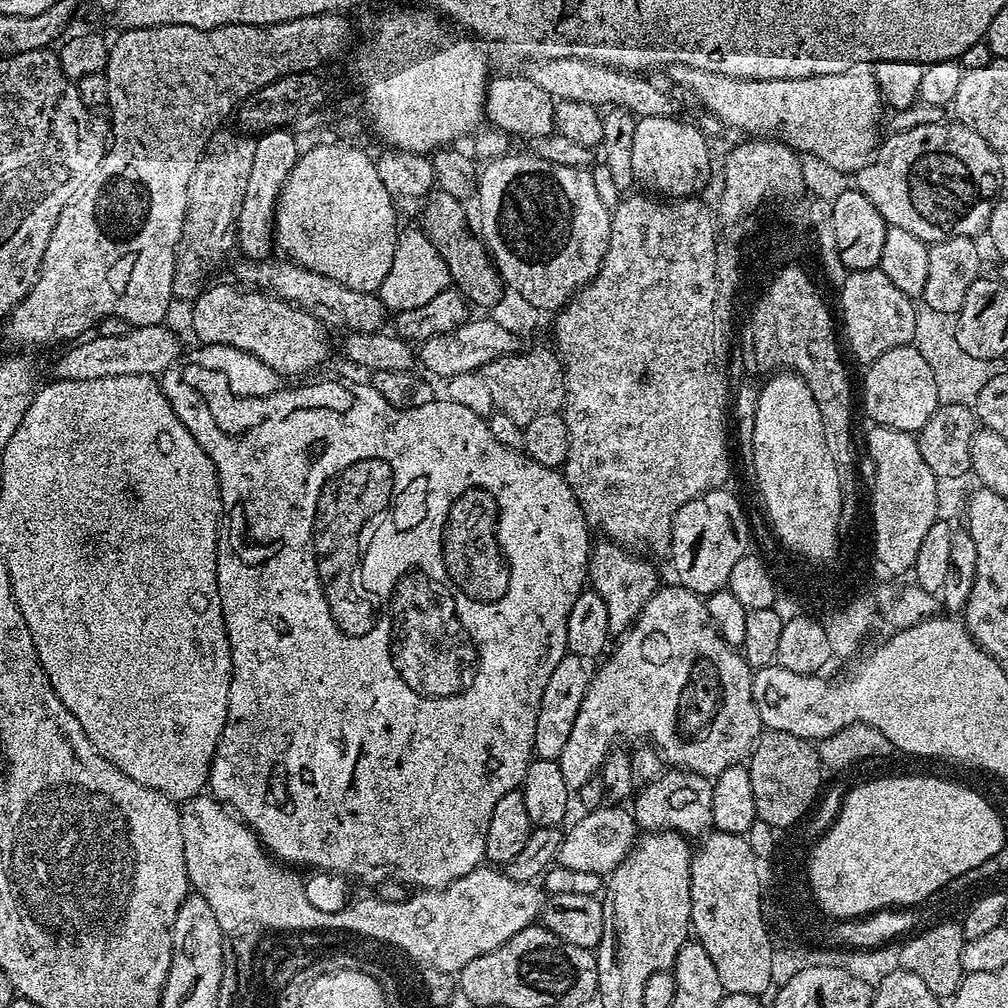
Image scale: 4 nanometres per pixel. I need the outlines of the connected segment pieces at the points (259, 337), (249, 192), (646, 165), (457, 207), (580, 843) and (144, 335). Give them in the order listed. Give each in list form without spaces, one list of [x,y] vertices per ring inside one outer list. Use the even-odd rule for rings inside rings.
[[[214,284],[205,287],[190,304],[192,332],[200,339],[197,341],[201,345],[225,344],[237,348],[258,358],[284,378],[300,376],[318,367],[327,358],[329,329],[311,313],[260,290]]]
[[[275,128],[255,137],[254,166],[250,166],[250,178],[246,178],[246,194],[236,213],[236,248],[242,255],[248,256],[244,258],[252,262],[269,259],[274,252],[276,203],[302,151],[301,145],[296,145],[296,136],[292,132],[295,131]]]
[[[646,117],[637,119],[634,130],[634,170],[645,189],[664,198],[692,198],[712,172],[712,156],[704,133],[695,123],[683,124],[680,118]]]
[[[439,190],[433,191],[423,204],[424,233],[428,235],[430,242],[434,242],[438,254],[442,254],[452,275],[452,284],[463,292],[473,305],[481,304],[484,308],[494,307],[499,302],[500,295],[506,292],[506,285],[500,279],[500,271],[495,266],[488,245],[477,235],[473,225],[472,228],[468,225],[468,216],[464,213],[465,205],[459,200],[450,198],[450,194]]]
[[[601,806],[592,812],[584,812],[581,817],[581,820],[559,841],[559,867],[597,874],[612,873],[628,857],[632,845],[638,839],[635,815],[629,809],[627,812],[624,806]]]
[[[167,323],[151,324],[141,328],[132,326],[128,333],[111,333],[109,337],[89,335],[63,349],[65,352],[52,364],[53,373],[51,375],[58,380],[118,378],[126,374],[159,377],[182,356],[180,340],[168,327]]]

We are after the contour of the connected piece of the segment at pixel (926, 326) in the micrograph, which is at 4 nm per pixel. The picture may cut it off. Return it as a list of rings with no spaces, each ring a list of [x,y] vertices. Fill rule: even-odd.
[[[923,302],[917,303],[912,344],[918,350],[918,354],[926,358],[930,370],[934,370],[934,386],[938,386],[941,404],[967,408],[975,406],[978,394],[982,394],[982,386],[986,386],[990,375],[986,370],[988,364],[982,358],[973,358],[971,354],[966,354],[966,350],[958,346],[955,315],[942,314],[942,310],[934,310],[934,306]]]

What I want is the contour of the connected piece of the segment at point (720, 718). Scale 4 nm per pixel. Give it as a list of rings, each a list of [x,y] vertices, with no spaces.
[[[661,586],[656,593],[646,602],[642,608],[642,614],[632,623],[631,628],[619,637],[620,640],[603,657],[600,669],[591,673],[586,698],[582,698],[582,706],[578,706],[578,718],[574,718],[574,726],[570,730],[570,739],[562,749],[559,761],[562,766],[562,778],[566,778],[566,786],[569,790],[578,790],[591,777],[597,775],[604,767],[604,759],[617,747],[619,740],[640,740],[636,742],[647,742],[660,753],[665,765],[672,768],[685,768],[687,772],[696,772],[699,776],[715,778],[722,774],[730,766],[747,761],[751,757],[752,749],[755,748],[757,740],[760,739],[762,725],[758,716],[758,706],[754,706],[754,690],[752,689],[753,668],[744,660],[743,651],[737,650],[733,645],[727,644],[722,634],[716,628],[716,624],[710,618],[705,597],[690,591],[689,588],[673,586]]]

